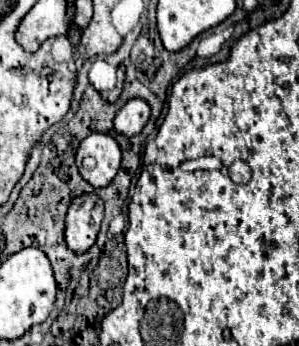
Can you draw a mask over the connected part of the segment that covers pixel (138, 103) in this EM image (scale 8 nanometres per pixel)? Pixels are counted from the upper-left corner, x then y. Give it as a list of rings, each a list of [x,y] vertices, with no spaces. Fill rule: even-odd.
[[[131,98],[115,116],[115,132],[123,134],[123,136],[135,136],[143,130],[143,126],[147,124],[151,114],[151,108],[145,100],[141,98]]]

